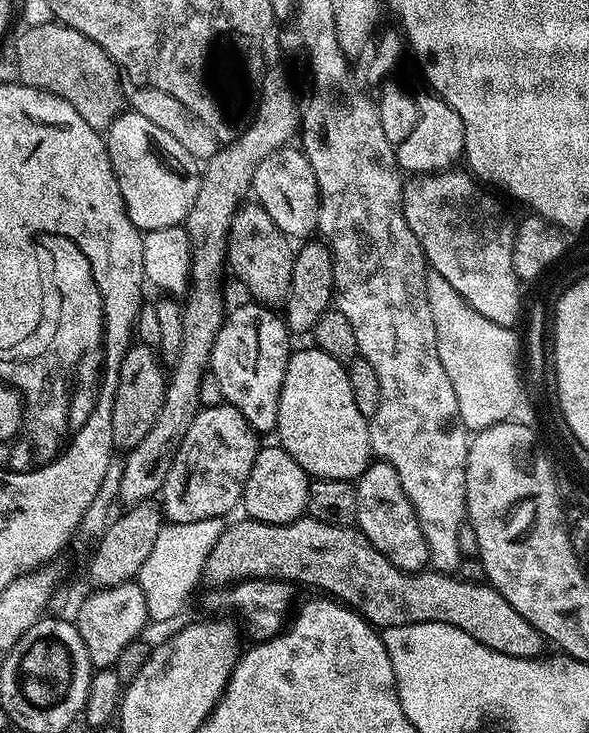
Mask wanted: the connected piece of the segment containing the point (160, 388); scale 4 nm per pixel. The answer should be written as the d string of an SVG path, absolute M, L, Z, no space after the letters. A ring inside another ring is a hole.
M143 342L129 345L124 352L119 366L119 378L114 390L112 417L110 418L110 434L113 449L128 453L146 434L150 434L150 426L154 426L154 418L158 418L158 410L162 410L166 374L157 351Z

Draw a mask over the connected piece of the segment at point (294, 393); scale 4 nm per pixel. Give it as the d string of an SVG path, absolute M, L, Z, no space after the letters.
M315 346L304 348L301 352L293 351L289 355L286 378L282 382L282 394L278 398L275 435L280 436L279 447L287 450L290 458L294 458L294 462L298 462L298 466L302 466L302 470L307 472L309 477L317 480L322 478L338 478L353 482L359 480L373 459L368 422L369 417L364 416L354 402L345 365L330 358L330 354Z

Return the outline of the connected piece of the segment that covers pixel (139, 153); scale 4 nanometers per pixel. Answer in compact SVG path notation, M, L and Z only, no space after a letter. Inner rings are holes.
M131 110L121 111L120 117L106 129L106 143L130 222L141 233L183 225L194 206L194 198L198 198L202 171L190 150L185 150L166 130Z

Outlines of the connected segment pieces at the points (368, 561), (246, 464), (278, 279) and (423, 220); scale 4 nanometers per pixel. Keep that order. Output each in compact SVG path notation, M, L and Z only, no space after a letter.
M240 518L237 524L229 523L223 534L214 542L204 566L203 583L208 586L227 586L238 580L263 580L275 578L287 580L293 585L309 584L321 593L347 604L359 612L369 624L377 629L393 628L403 624L421 624L422 622L442 622L470 634L474 642L482 642L482 646L490 646L490 650L498 650L498 654L510 654L514 658L537 659L546 647L544 635L491 584L475 584L466 582L455 574L425 570L422 572L403 572L374 547L355 527L343 528L330 526L326 522L318 522L311 518L301 518L289 524L263 524L257 520Z
M221 402L213 408L201 407L194 418L190 430L186 430L186 438L182 438L182 446L178 446L178 454L170 466L170 474L162 489L162 512L171 523L202 522L215 516L227 517L232 507L241 503L246 478L250 478L250 470L254 466L254 458L258 451L258 433L249 426L246 418L233 404Z
M255 202L248 203L237 208L236 217L232 219L228 231L226 264L231 271L232 268L236 271L237 278L244 283L253 301L265 306L276 306L288 294L294 248L289 237L280 233L278 226L274 226L274 218L270 218L264 208Z
M456 171L413 175L404 185L404 217L410 230L414 230L414 238L418 238L422 246L429 269L446 278L446 282L450 282L450 286L454 286L454 290L458 290L458 294L462 294L466 303L474 306L474 310L478 310L482 318L490 318L490 322L503 328L512 328L520 316L522 287L522 281L514 270L512 257L516 237L514 220L504 213L503 206L491 196L493 193L481 181L467 171Z

